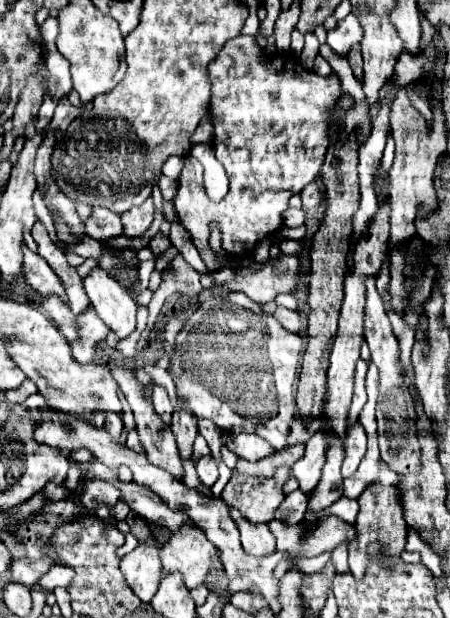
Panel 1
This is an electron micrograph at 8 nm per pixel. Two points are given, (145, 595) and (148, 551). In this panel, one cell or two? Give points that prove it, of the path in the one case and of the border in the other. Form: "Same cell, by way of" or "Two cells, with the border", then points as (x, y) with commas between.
Same cell, by way of (144, 573)

